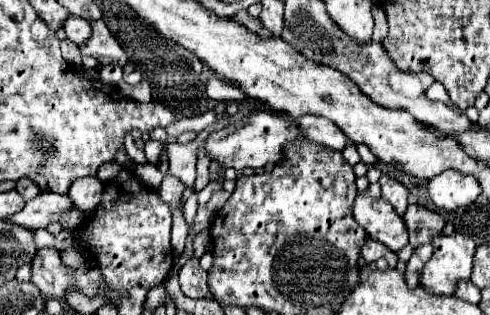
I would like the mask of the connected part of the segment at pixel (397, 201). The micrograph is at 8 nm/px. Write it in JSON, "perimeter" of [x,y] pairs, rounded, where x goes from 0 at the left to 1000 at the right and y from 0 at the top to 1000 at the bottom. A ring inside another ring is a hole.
{"perimeter":[[[790,552],[778,559],[773,584],[778,584],[778,622],[782,622],[782,635],[790,635],[790,641],[806,660],[810,679],[822,679],[822,673],[831,667],[831,654],[835,654],[835,648],[831,648],[835,603],[831,603],[818,578],[802,571],[802,565],[790,559]]]}

